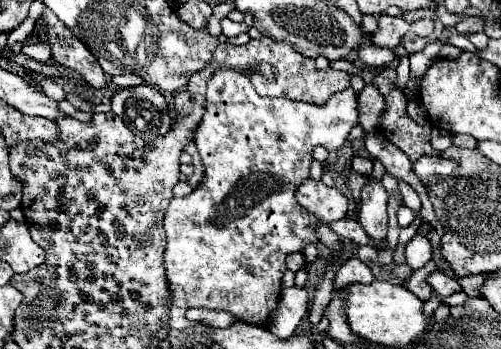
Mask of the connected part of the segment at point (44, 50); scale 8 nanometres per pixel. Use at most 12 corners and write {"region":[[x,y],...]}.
{"region":[[46,42],[26,45],[22,51],[37,62],[51,57]]}

